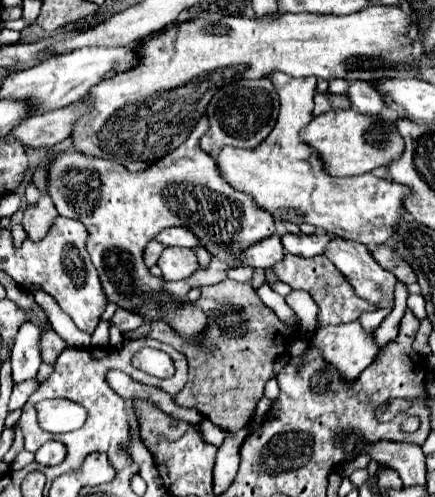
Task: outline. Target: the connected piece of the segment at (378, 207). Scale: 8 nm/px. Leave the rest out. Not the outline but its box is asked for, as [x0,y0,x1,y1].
[216,72,408,244]

